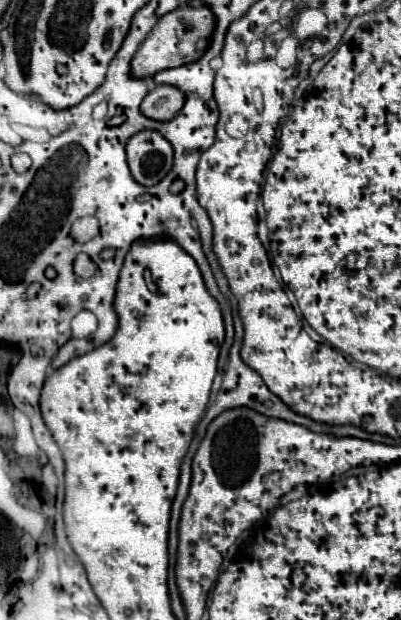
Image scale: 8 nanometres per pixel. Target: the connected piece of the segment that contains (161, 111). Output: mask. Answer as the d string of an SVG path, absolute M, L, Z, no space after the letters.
M169 84L153 88L141 102L141 112L153 120L171 120L185 104L185 94Z

